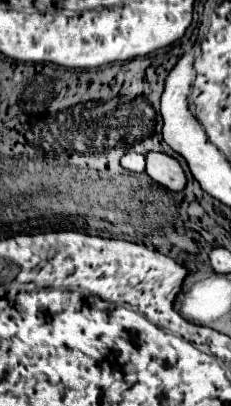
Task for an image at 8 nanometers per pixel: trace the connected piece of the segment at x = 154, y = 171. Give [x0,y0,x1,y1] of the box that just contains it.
[146,152,188,192]

